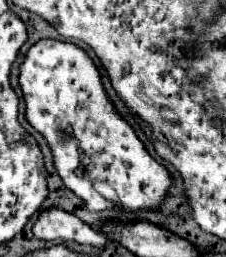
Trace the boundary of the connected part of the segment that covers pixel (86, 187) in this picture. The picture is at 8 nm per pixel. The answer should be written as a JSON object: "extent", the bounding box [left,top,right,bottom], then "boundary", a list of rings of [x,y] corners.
{"extent":[19,39,171,211],"boundary":[[[39,39],[27,51],[21,67],[19,67],[19,87],[25,99],[25,119],[33,129],[37,129],[51,153],[53,165],[63,183],[85,201],[91,211],[139,211],[145,207],[155,207],[163,203],[171,177],[163,165],[159,165],[145,149],[145,145],[137,139],[131,125],[127,125],[111,105],[105,95],[101,75],[93,63],[93,59],[81,47],[57,39]]]}

